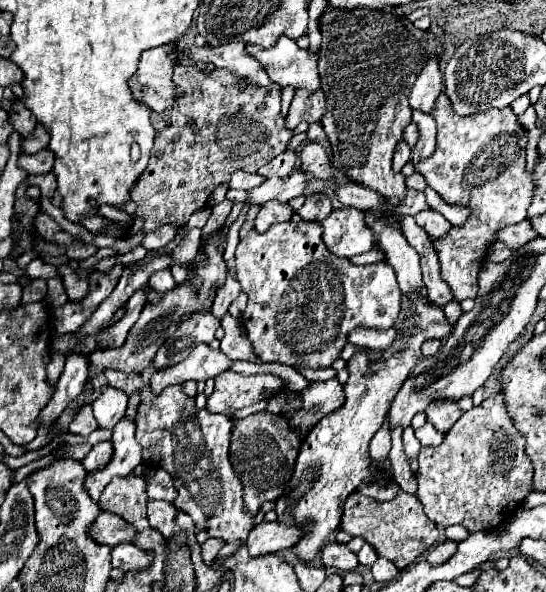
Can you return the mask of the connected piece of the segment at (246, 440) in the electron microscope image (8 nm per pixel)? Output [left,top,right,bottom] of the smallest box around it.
[231,412,301,514]

